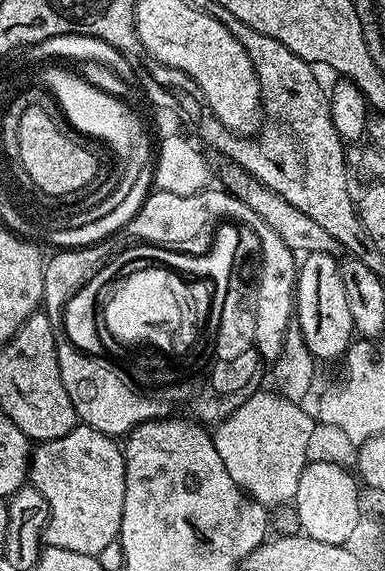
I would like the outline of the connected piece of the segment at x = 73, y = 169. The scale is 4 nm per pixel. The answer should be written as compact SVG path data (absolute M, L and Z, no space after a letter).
M27 111L20 123L21 160L25 172L33 179L34 185L51 195L73 193L73 189L81 189L81 185L89 185L99 172L100 164L95 163L95 155L87 147L78 143L78 138L70 134L59 135L56 127L43 115L42 111Z

